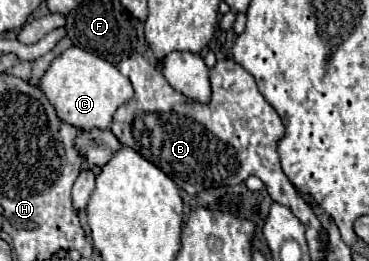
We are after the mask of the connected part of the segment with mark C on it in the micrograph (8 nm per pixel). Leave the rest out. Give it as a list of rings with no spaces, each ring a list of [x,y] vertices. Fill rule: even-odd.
[[[69,47],[59,57],[55,57],[43,73],[39,87],[55,107],[57,117],[79,129],[109,129],[113,111],[133,97],[129,79],[125,79],[125,75],[121,75],[113,63],[79,47]]]

